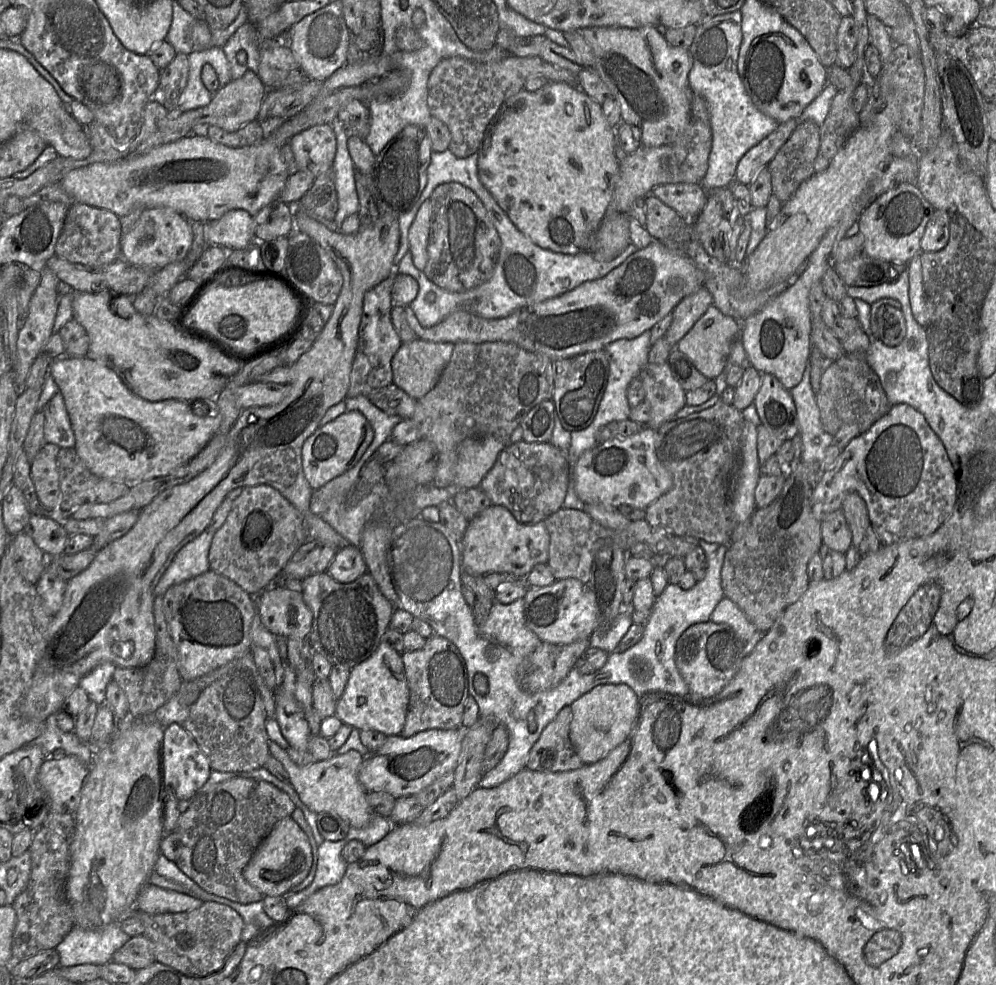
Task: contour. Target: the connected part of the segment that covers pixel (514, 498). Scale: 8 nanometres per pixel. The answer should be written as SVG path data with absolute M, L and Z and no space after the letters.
M551 442L507 444L479 488L492 505L505 507L523 524L544 521L563 506L571 479L571 463L566 453Z

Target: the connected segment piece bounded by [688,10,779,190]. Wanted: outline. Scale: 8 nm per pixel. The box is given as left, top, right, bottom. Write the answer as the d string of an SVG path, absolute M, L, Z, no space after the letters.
M737 10L699 23L693 43L688 49L692 56L692 67L688 75L690 87L694 94L707 101L710 113L712 148L708 170L700 182L705 190L731 186L740 159L779 124L756 107L738 74L742 39L742 13Z

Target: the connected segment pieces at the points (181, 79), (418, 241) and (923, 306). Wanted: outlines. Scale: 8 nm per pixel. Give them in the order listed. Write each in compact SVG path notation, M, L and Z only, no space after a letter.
M176 53L164 69L160 69L158 98L170 111L177 109L179 98L187 84L189 71L188 56Z
M422 203L408 232L409 252L415 267L424 271L428 261L428 240L430 233L431 203Z
M919 255L908 263L909 299L912 314L919 325L926 328L932 319L933 307L928 301L923 288L922 266Z

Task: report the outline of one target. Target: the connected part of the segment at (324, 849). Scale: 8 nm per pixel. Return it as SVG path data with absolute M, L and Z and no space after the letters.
M346 839L336 842L324 840L319 845L315 877L308 886L309 895L305 896L299 904L316 891L341 881L347 868L347 863L341 856L342 849L346 843Z

